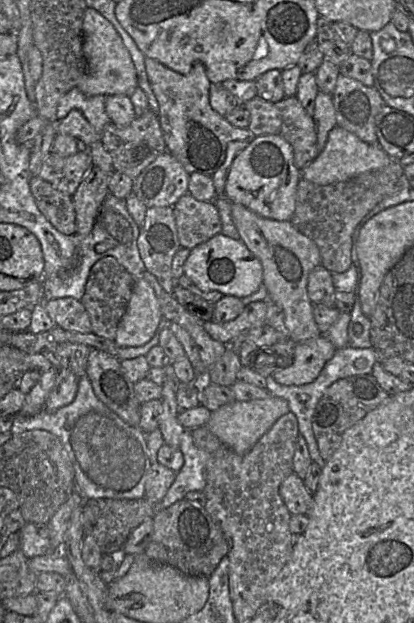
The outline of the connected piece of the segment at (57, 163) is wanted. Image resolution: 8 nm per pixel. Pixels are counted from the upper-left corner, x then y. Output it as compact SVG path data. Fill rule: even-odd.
M87 150L68 157L50 153L43 161L38 176L72 197L92 167L92 158Z

